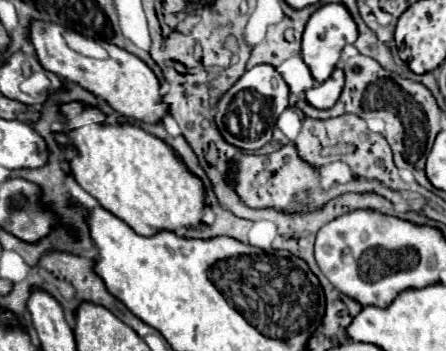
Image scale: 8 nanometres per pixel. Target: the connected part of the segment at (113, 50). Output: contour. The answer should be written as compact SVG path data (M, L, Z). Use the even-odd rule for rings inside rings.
M32 22L32 26L30 26L32 44L36 48L40 64L46 70L54 72L62 80L80 84L82 88L86 88L94 96L102 98L116 112L120 112L128 118L136 118L136 120L148 122L148 124L162 122L162 118L168 114L168 104L162 102L160 82L158 82L156 74L148 68L146 62L142 62L138 56L134 56L134 54L130 54L130 52L126 52L114 44L108 44L108 42L104 46L108 50L108 60L94 60L94 58L88 58L88 56L74 52L66 44L62 34L64 34L64 28L58 24Z

